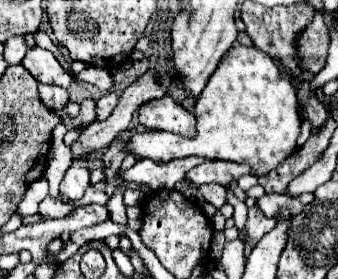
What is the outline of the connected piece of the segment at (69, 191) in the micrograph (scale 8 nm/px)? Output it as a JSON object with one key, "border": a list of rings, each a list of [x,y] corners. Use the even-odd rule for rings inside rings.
{"border":[[[80,160],[68,168],[62,184],[60,184],[60,194],[64,198],[68,198],[70,202],[80,200],[86,192],[86,188],[90,186],[90,172],[88,172],[88,162]]]}

